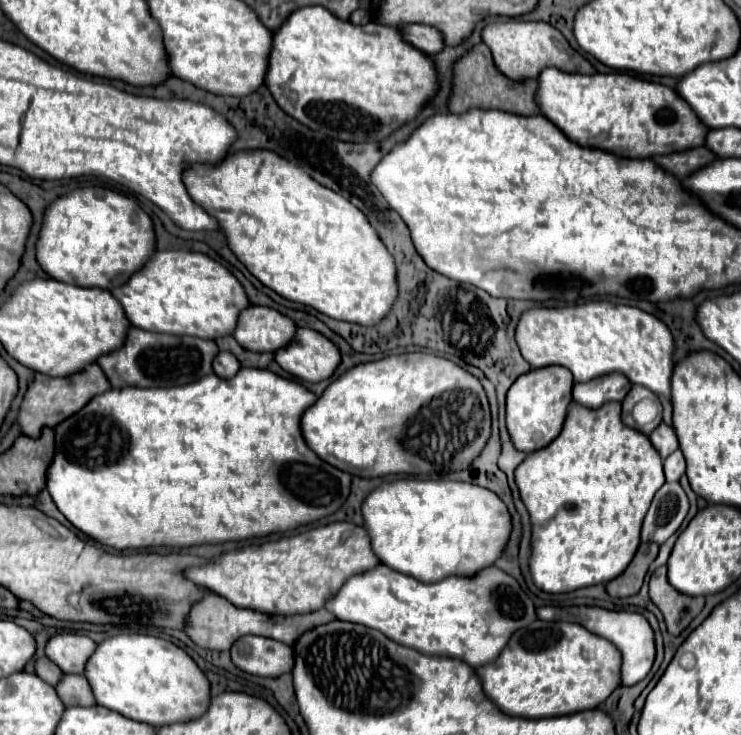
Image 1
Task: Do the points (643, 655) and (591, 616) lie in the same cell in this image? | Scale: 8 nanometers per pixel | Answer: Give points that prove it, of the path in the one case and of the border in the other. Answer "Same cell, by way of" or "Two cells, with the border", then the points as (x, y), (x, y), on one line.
Same cell, by way of (638, 634), (605, 616)

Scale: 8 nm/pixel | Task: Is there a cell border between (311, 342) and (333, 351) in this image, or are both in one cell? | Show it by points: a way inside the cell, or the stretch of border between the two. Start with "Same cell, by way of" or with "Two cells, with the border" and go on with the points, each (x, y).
Same cell, by way of (325, 349)

